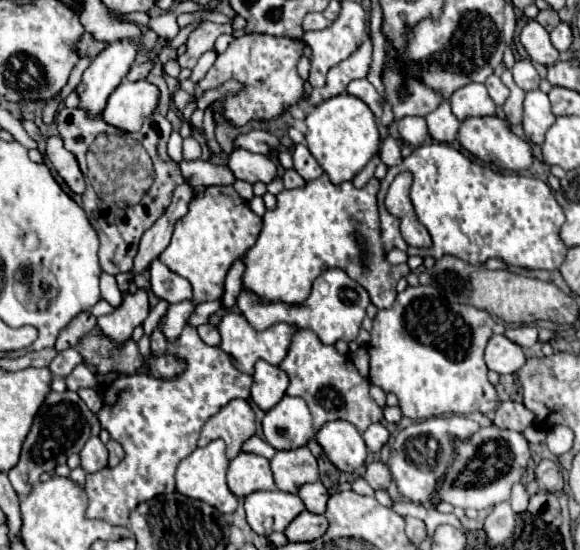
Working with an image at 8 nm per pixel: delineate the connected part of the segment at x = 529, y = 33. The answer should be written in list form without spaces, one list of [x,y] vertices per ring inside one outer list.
[[[530,20],[524,26],[520,40],[522,40],[522,46],[526,48],[526,52],[530,54],[530,58],[538,64],[550,66],[560,56],[560,52],[550,44],[550,34],[536,20]]]

